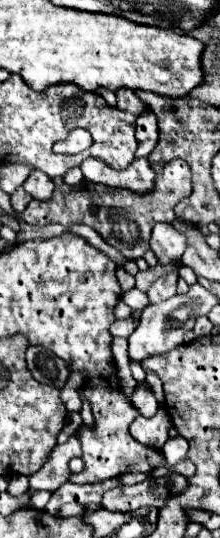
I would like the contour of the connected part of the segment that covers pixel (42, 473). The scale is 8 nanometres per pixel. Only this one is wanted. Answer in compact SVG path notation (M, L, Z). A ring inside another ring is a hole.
M71 434L65 444L53 448L51 458L41 466L41 470L29 476L31 492L37 490L55 492L65 482L69 482L69 476L73 474L69 470L69 460L79 456L81 456L81 444L77 444L77 434Z

